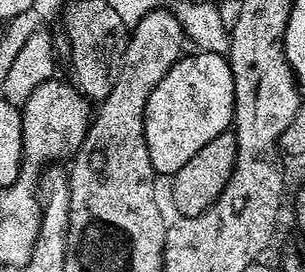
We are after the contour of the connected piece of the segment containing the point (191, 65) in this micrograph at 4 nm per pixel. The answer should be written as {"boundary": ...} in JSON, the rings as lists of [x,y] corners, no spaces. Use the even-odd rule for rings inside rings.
{"boundary":[[[195,50],[194,55],[183,54],[164,73],[160,85],[152,89],[148,105],[144,109],[144,141],[148,141],[148,157],[152,157],[152,169],[159,176],[173,177],[195,153],[200,153],[212,137],[231,130],[234,121],[234,78],[230,60],[226,55],[217,55],[211,51]]]}

